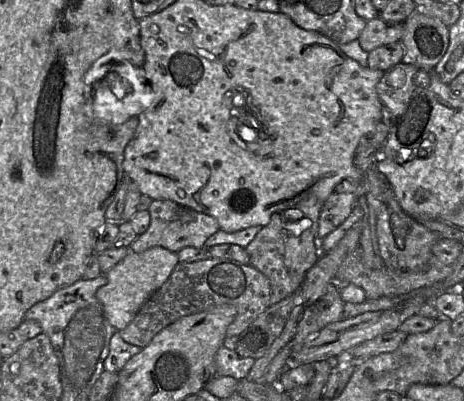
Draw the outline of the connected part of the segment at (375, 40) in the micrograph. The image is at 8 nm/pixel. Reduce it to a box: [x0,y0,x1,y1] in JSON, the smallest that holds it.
[358,16,404,52]

